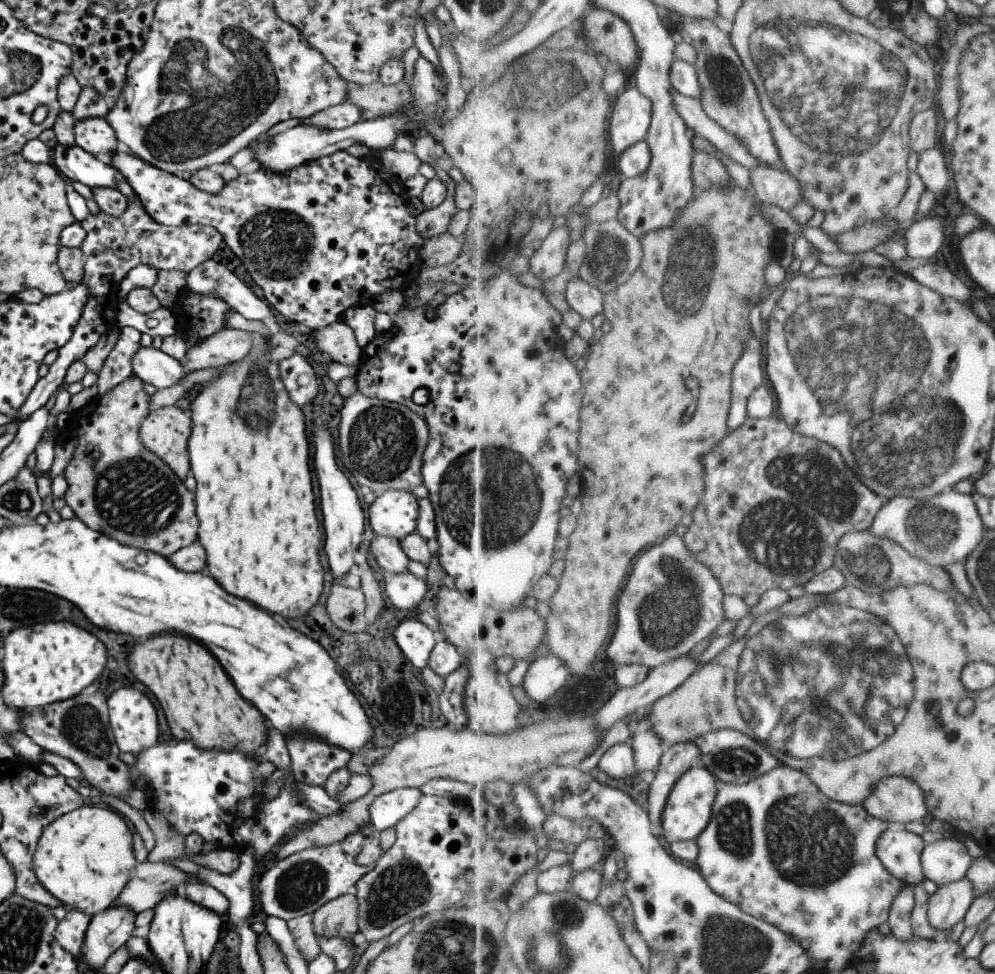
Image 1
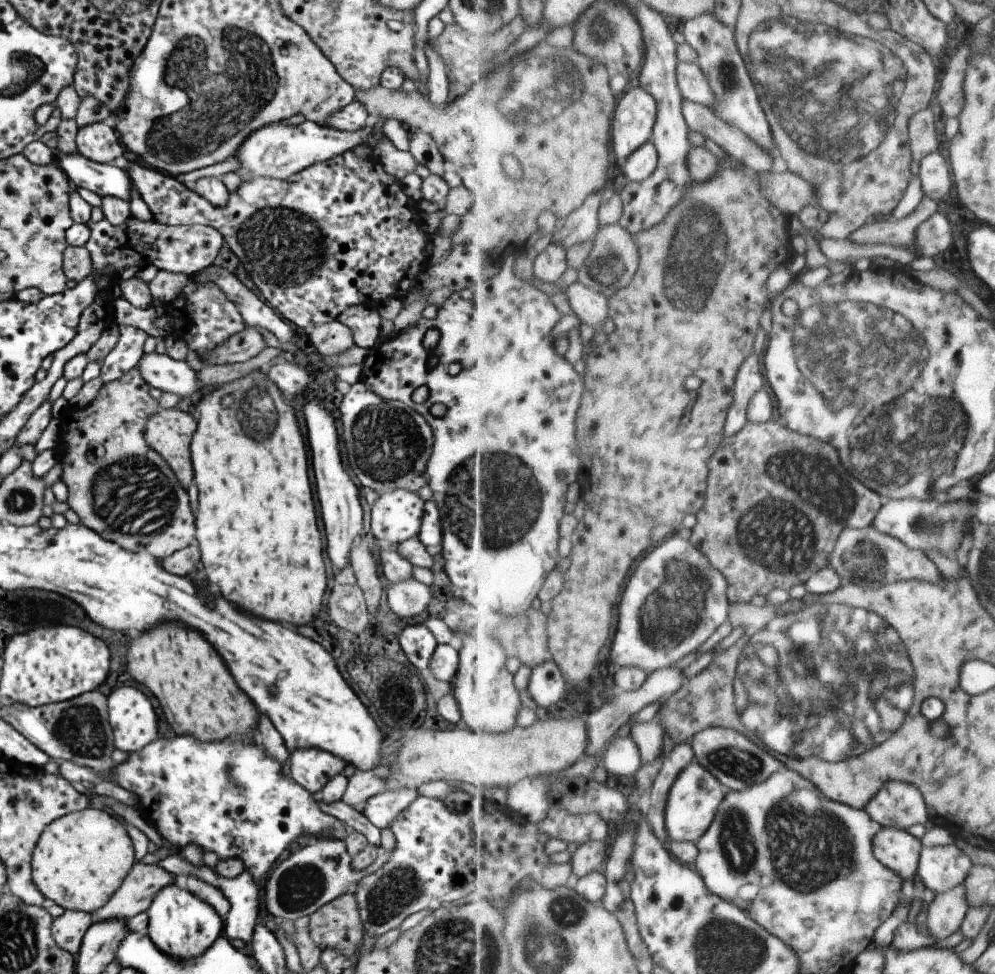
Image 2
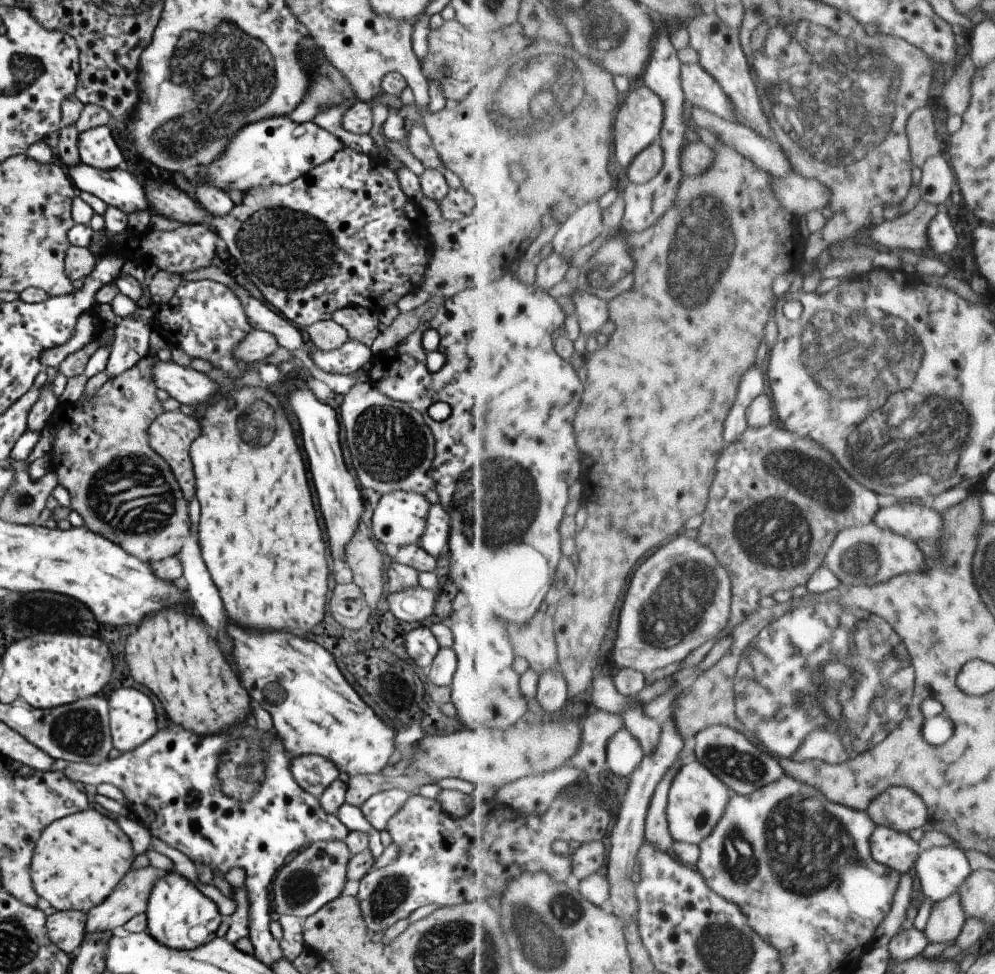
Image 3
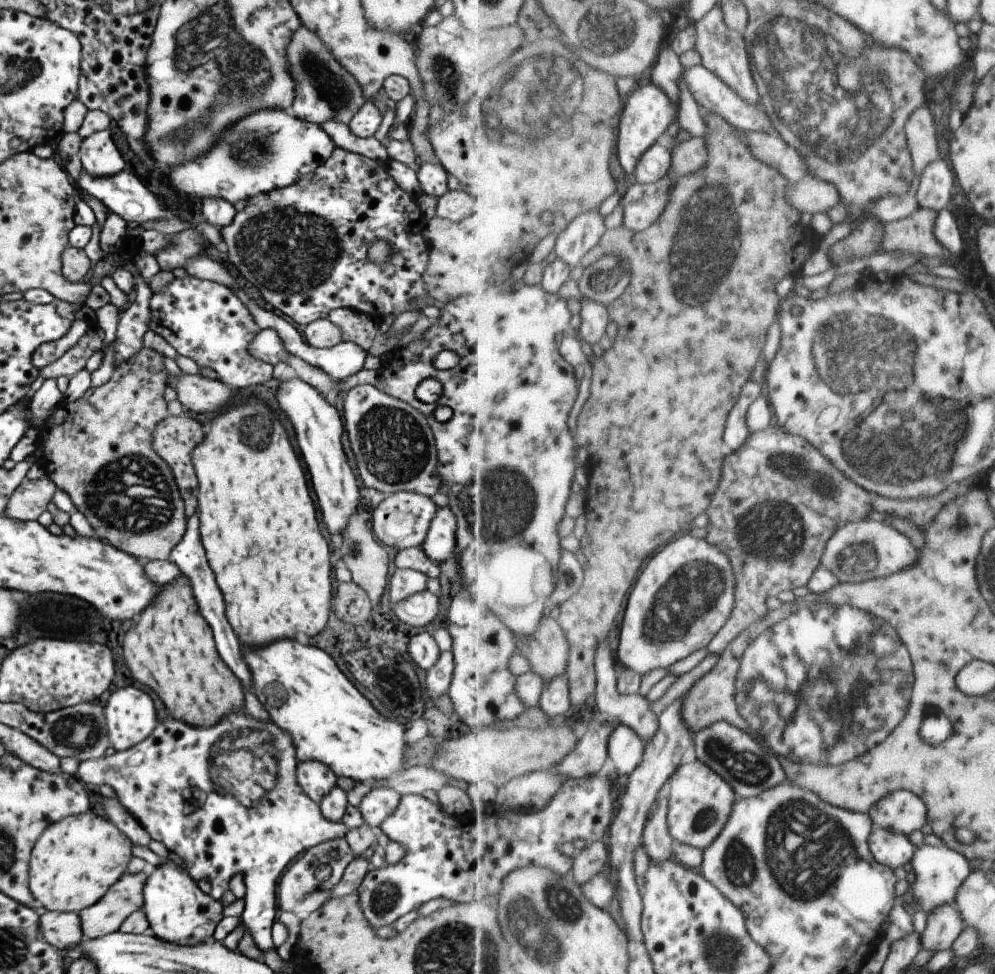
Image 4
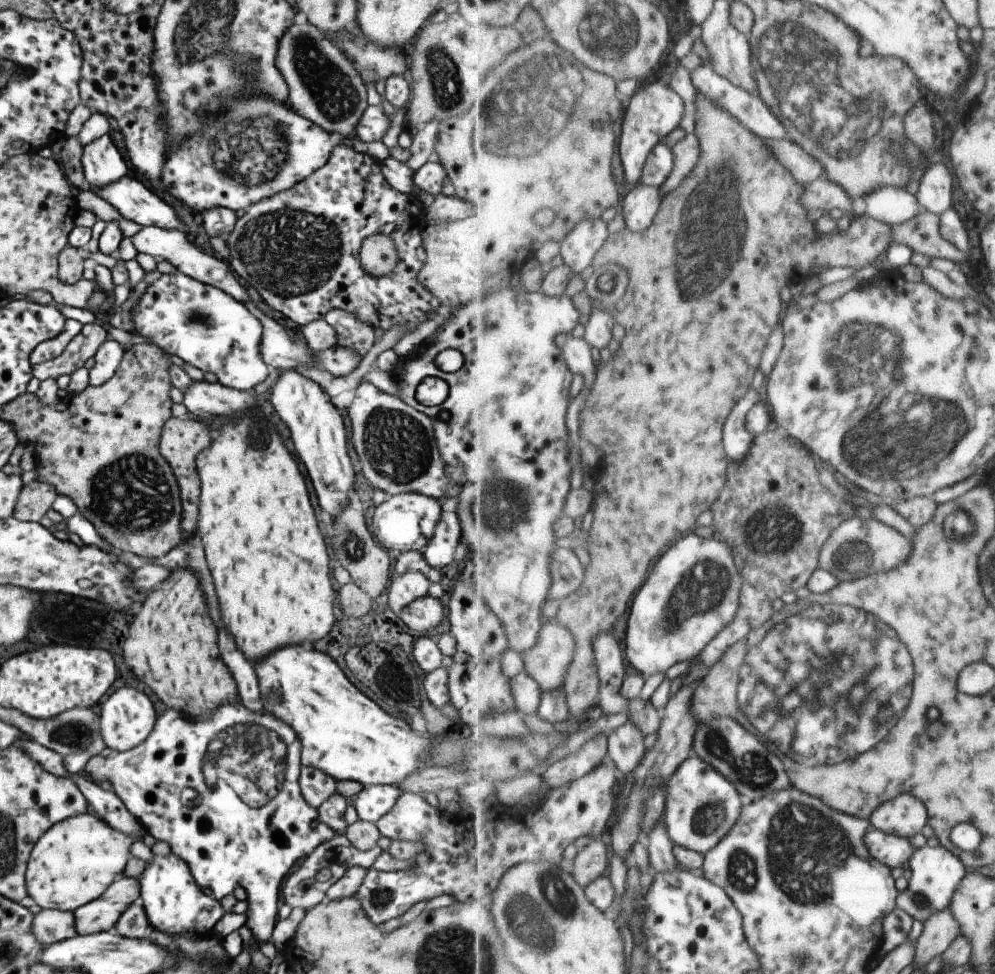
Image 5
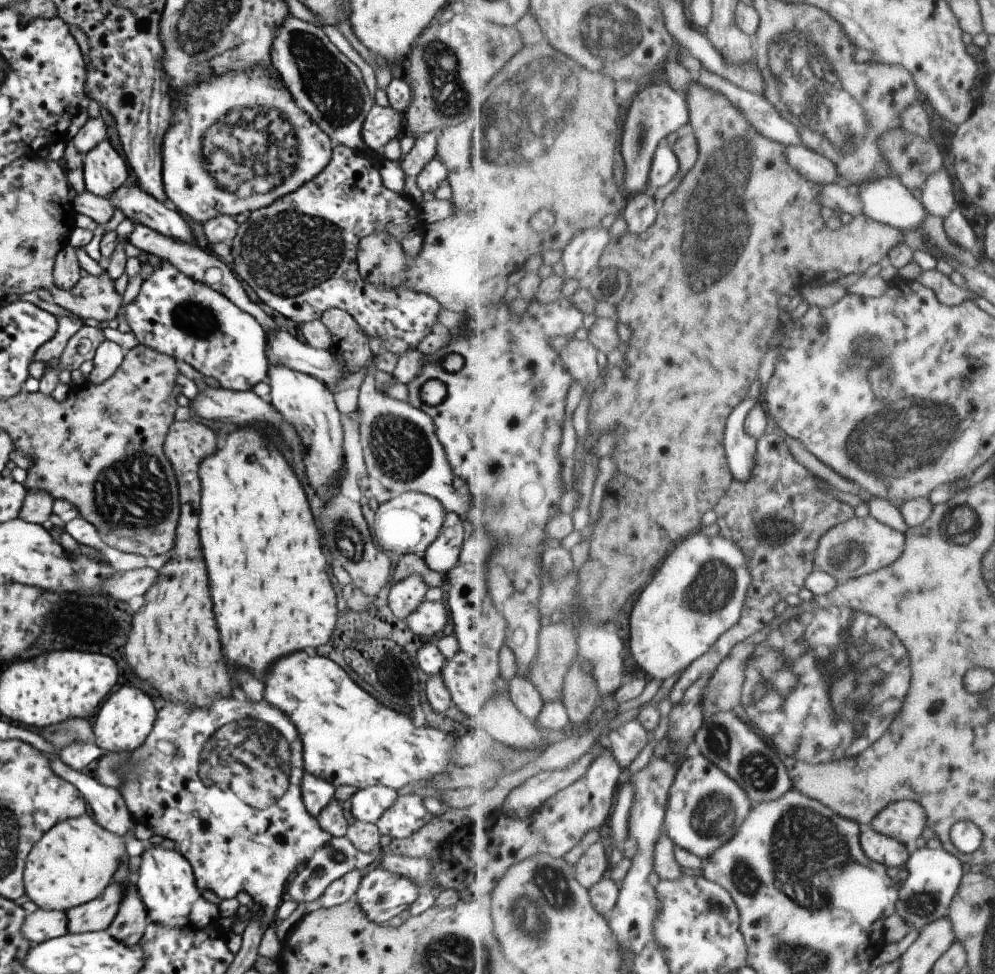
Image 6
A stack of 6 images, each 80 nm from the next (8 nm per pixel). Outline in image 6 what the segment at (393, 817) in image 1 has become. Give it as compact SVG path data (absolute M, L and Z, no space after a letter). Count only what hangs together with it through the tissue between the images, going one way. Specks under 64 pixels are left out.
M379 784L359 789L349 798L350 813L355 821L374 823L398 795L392 788Z

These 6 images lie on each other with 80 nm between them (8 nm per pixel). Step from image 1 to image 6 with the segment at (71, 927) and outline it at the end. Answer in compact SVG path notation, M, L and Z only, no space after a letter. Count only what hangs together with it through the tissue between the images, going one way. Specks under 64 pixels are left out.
M37 909L24 918L20 928L22 937L31 944L38 944L67 933L64 912Z

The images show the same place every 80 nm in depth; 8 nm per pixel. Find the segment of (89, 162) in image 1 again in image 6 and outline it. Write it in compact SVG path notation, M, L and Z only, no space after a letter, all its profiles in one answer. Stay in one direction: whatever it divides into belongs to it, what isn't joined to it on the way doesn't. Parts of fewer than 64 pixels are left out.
M125 183L120 184L107 198L112 206L131 222L151 227L163 236L196 244L196 233L189 230L177 210L167 209L162 202L149 196L149 193L140 189L137 184L129 186Z

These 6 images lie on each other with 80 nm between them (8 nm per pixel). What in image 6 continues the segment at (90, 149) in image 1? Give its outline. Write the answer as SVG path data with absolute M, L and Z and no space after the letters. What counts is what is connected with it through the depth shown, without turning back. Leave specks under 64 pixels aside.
M106 138L82 156L82 172L84 190L98 197L107 197L131 177L129 166Z

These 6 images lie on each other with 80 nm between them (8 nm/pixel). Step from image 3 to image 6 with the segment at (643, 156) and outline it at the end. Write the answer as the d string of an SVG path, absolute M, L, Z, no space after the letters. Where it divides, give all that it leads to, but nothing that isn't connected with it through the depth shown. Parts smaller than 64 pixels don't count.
M665 140L657 147L649 177L651 191L669 184L671 179L680 171L680 162L673 148L669 148Z

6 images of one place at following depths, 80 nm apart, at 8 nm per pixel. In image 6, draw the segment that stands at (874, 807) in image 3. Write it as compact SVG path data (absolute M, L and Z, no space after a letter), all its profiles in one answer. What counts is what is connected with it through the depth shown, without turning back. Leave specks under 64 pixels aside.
M901 800L893 806L887 805L877 813L871 822L871 828L905 844L915 844L928 826L927 808L919 802Z

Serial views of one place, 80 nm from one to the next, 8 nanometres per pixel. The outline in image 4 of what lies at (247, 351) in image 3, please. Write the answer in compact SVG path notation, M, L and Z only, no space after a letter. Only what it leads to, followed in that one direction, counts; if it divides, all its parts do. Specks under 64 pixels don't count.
M259 329L252 338L250 345L248 346L248 353L257 360L274 366L277 362L286 362L287 351L283 346L282 341L278 337L275 329Z

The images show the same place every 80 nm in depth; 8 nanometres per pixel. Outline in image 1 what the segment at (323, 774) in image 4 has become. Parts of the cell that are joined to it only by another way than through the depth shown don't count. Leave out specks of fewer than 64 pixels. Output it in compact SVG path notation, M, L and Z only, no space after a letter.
M291 733L284 736L284 741L290 758L290 774L297 783L322 786L329 774L345 767L351 755L348 750L330 745L319 737L307 733Z

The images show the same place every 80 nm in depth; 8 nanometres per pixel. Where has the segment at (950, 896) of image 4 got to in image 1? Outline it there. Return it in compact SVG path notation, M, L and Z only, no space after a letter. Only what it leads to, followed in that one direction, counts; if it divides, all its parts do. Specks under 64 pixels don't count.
M952 837L926 843L922 854L924 875L938 887L965 878L973 861L970 845Z

